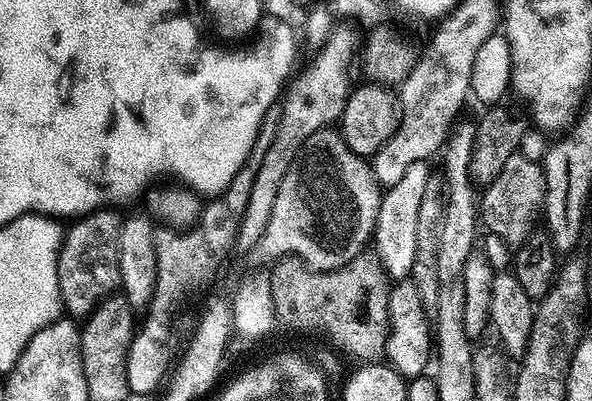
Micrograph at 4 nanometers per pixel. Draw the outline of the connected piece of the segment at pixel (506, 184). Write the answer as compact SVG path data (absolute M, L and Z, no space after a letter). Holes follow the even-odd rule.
M518 151L510 159L506 159L506 167L483 190L478 201L478 217L496 237L509 241L512 247L519 246L533 232L532 224L536 216L546 205L548 183L544 178L543 168L537 162L526 159ZM532 229L532 230L531 230Z

